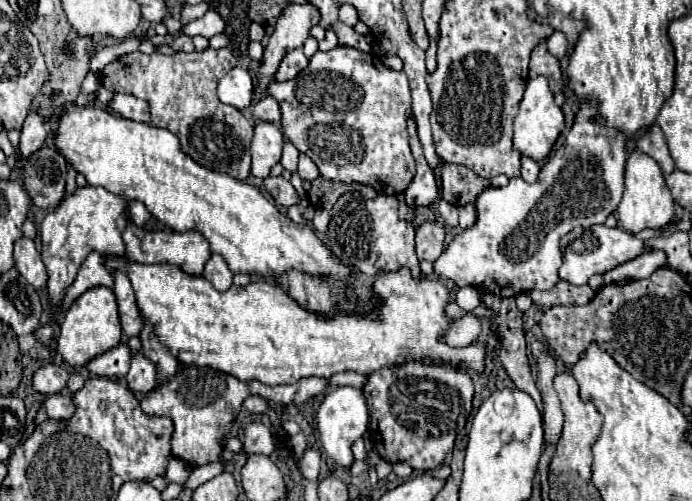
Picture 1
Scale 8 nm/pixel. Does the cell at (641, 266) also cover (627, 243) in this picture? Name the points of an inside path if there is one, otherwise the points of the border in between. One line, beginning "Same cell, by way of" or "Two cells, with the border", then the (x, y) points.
Two cells, with the border (603, 275), (605, 272), (625, 264), (625, 262), (637, 258), (637, 256), (641, 256), (641, 254), (654, 252), (654, 249)

